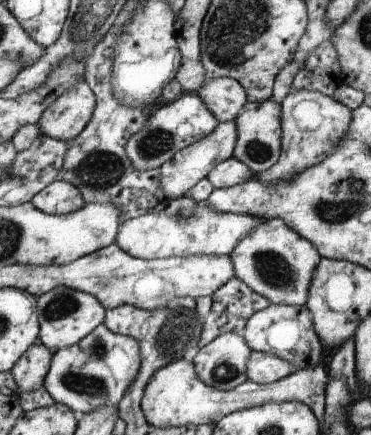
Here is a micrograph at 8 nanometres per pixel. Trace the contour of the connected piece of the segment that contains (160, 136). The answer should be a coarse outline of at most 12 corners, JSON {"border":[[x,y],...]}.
{"border":[[204,99],[165,102],[130,136],[136,170],[161,168],[221,123]]}

